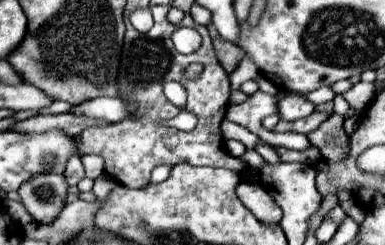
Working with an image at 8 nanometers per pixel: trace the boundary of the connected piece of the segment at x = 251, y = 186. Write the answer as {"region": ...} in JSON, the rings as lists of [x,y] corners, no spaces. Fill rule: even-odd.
{"region":[[[241,182],[237,186],[237,196],[257,216],[257,220],[265,224],[279,224],[281,208],[273,202],[273,198],[269,198],[265,188],[257,186],[257,182]]]}

